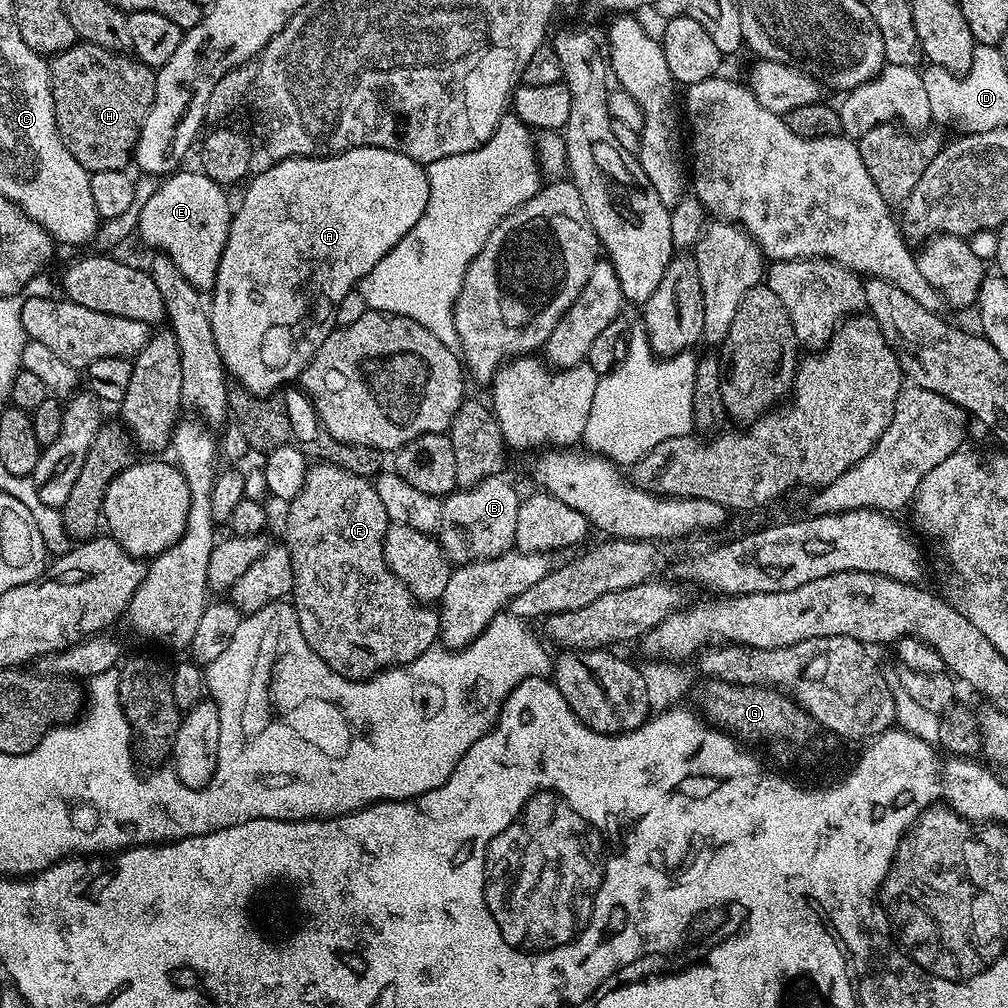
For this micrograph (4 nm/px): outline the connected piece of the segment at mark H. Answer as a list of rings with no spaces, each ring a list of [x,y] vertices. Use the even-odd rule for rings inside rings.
[[[77,42],[50,60],[52,97],[56,111],[56,129],[66,150],[90,174],[102,170],[124,170],[133,163],[136,143],[146,114],[154,102],[156,72],[143,62],[123,52],[107,52],[102,46]]]

